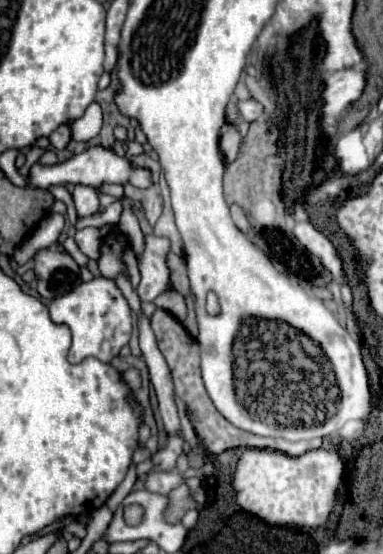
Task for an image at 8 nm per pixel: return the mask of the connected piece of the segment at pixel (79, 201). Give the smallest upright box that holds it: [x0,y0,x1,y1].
[74,185,100,217]

